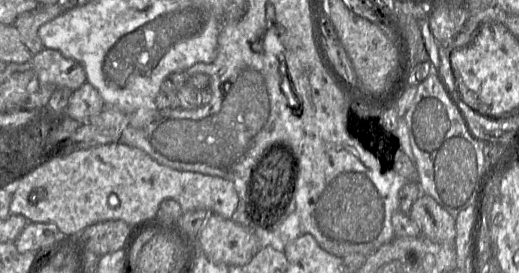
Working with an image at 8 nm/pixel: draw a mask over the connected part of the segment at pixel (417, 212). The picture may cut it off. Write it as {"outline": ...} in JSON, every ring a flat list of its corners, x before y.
{"outline":[[421,194,409,216,420,228,422,236,437,243,454,244,455,218,429,195]]}

